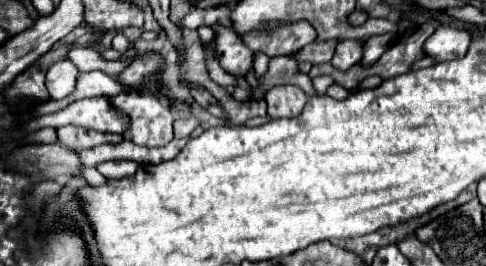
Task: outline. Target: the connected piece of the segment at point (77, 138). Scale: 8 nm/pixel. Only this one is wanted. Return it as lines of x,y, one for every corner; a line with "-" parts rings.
74,125
58,127
56,135
58,135
58,141
68,145
70,149
88,149
88,147
100,145
100,143
118,143
118,141
122,141
122,135
102,133
102,131
96,131
96,129
74,127

